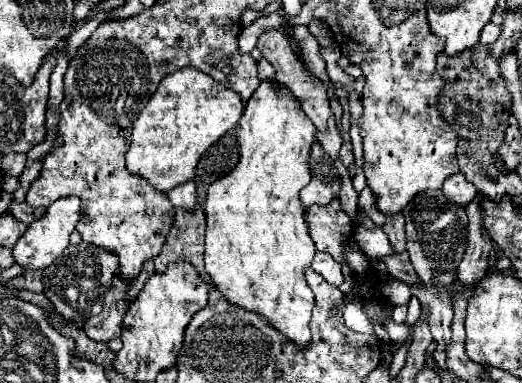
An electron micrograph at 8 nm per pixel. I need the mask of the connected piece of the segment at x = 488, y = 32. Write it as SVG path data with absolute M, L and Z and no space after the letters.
M488 22L488 24L484 26L482 34L480 34L480 42L482 42L482 44L494 44L494 42L498 40L498 36L500 36L500 26Z

